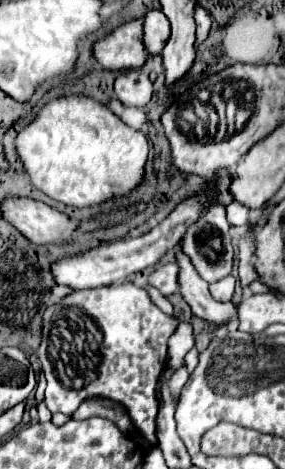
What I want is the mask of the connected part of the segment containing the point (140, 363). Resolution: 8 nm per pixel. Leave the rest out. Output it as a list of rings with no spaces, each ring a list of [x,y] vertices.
[[[135,284],[75,290],[59,304],[47,308],[43,314],[43,340],[39,348],[39,360],[47,380],[45,404],[49,412],[73,414],[87,398],[107,398],[119,402],[129,412],[135,430],[151,444],[151,448],[155,448],[155,418],[159,414],[157,384],[167,362],[167,342],[171,334],[177,330],[177,324],[179,322],[175,316],[169,316],[161,308],[157,308],[149,300],[147,292]]]

